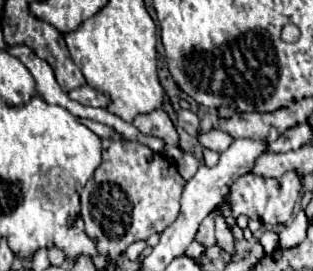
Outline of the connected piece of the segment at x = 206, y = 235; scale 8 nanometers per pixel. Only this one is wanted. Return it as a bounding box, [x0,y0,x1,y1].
[197,213,216,247]

